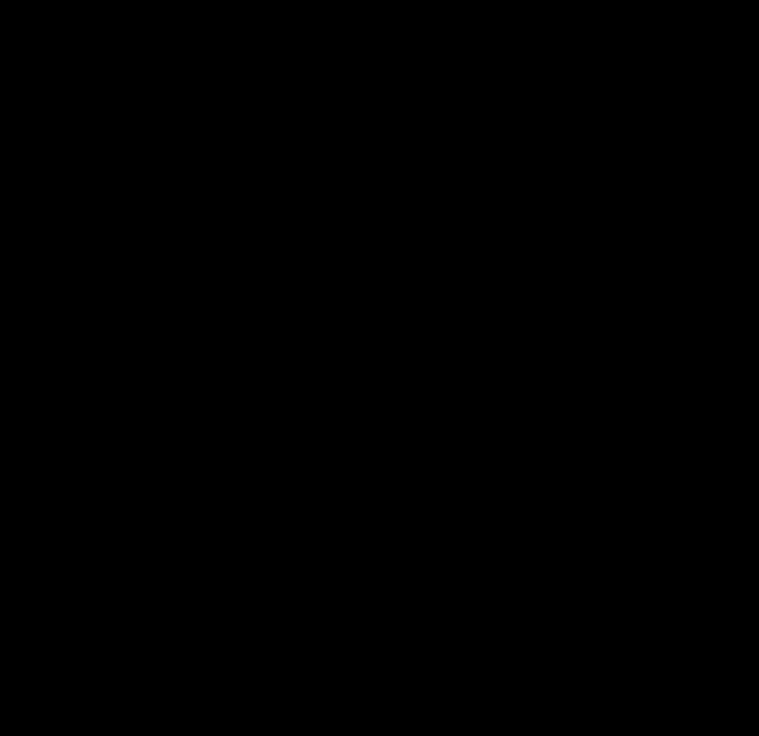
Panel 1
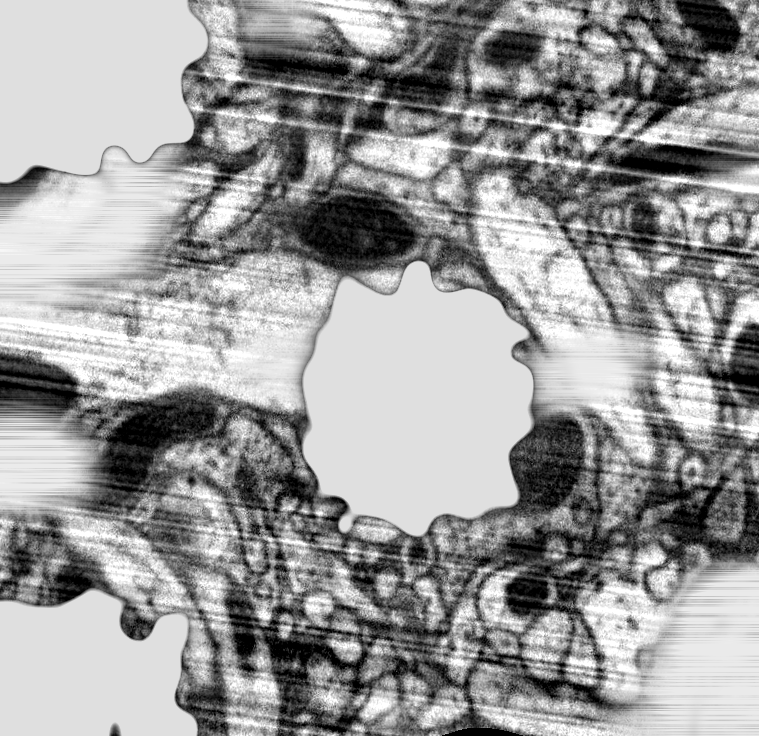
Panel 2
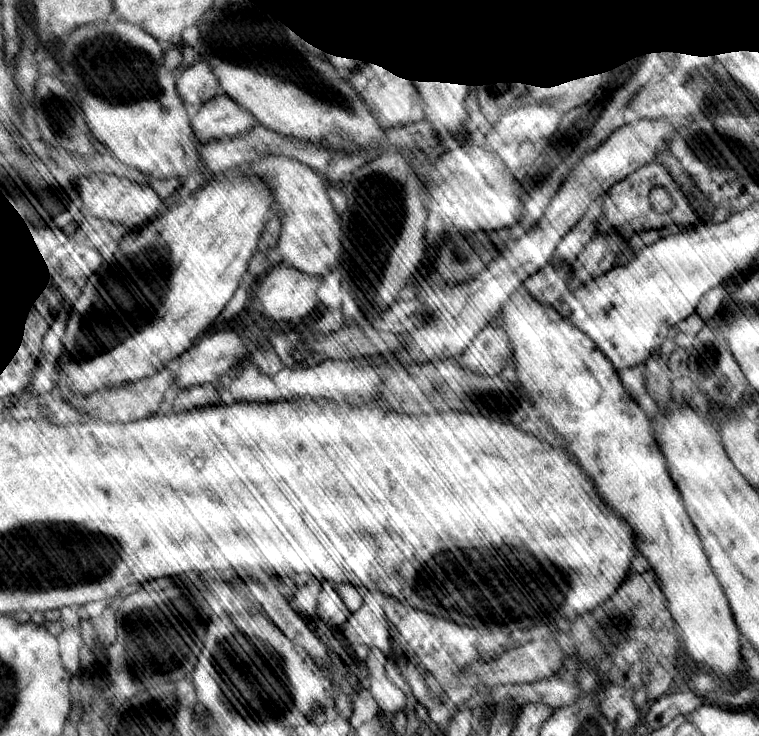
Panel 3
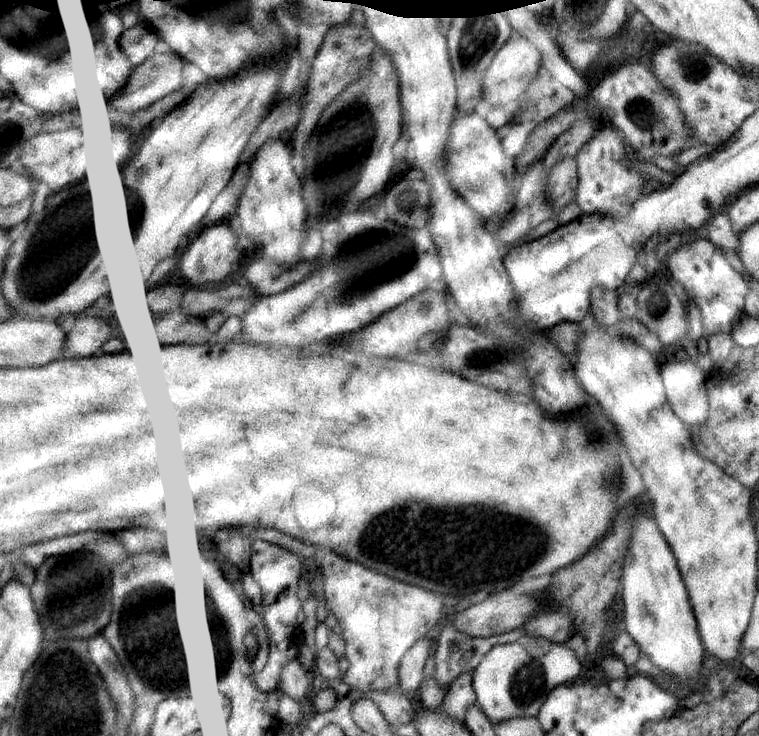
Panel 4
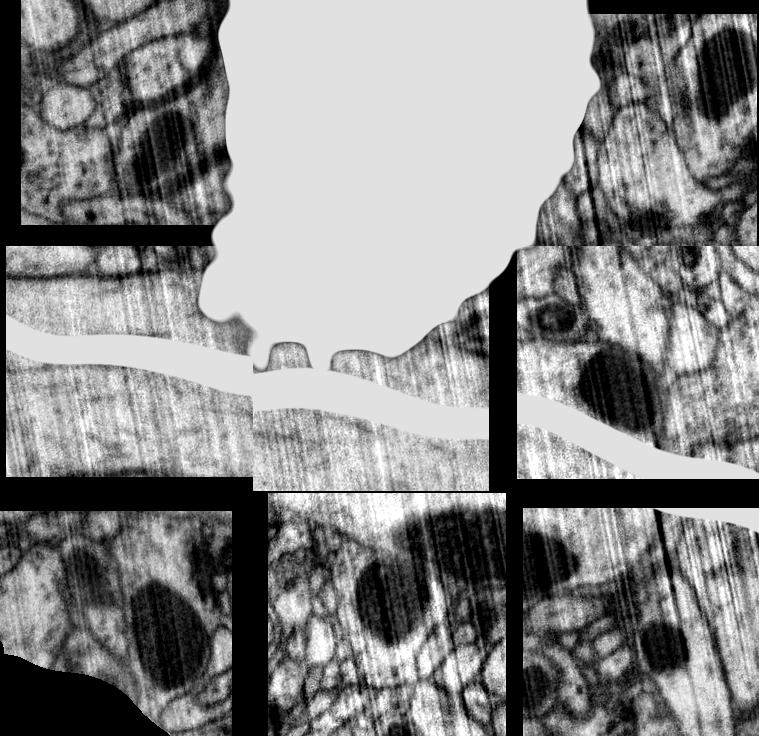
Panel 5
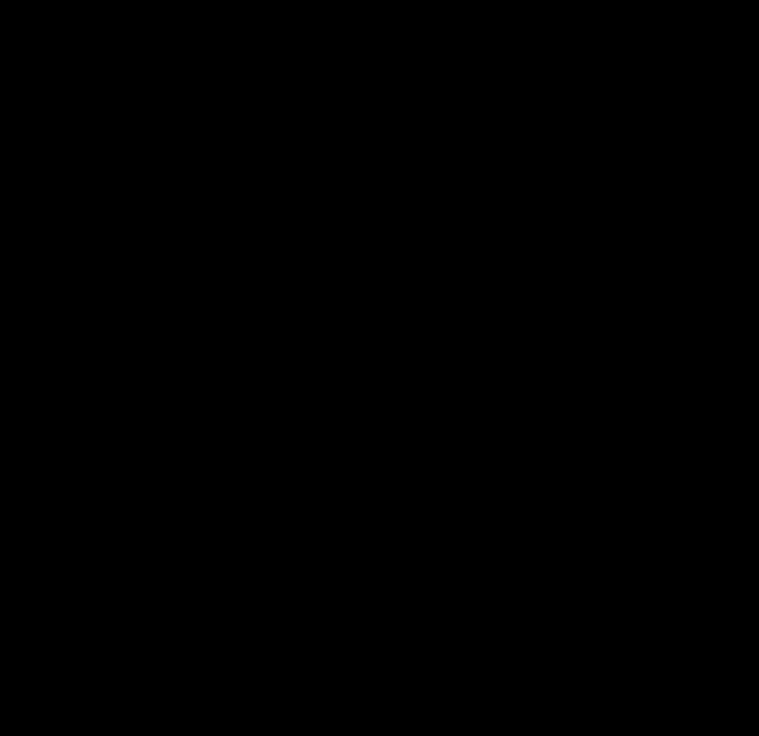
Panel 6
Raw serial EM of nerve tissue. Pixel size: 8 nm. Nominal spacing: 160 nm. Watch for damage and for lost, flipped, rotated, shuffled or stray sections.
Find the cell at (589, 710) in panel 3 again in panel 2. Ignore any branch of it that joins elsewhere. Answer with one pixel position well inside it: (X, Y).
(512, 599)

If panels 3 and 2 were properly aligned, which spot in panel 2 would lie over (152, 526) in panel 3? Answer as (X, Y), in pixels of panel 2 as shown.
(89, 371)

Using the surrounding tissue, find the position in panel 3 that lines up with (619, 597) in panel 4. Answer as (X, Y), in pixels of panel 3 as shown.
(676, 637)

